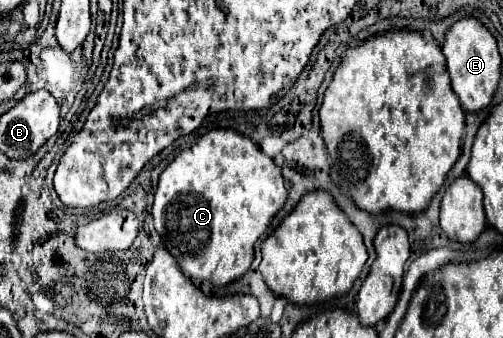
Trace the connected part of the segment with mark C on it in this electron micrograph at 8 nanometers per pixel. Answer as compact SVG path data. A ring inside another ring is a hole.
M216 128L204 134L194 146L182 150L160 174L154 196L154 224L166 250L178 260L184 274L194 280L208 280L226 286L248 272L254 260L254 242L268 230L276 212L284 206L288 190L280 168L248 136L230 128Z

